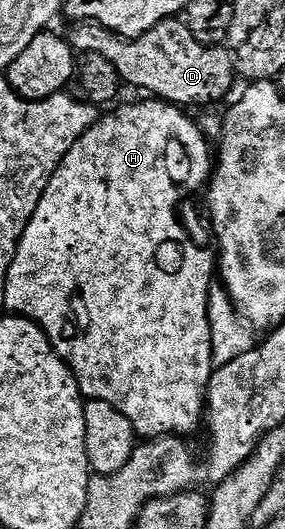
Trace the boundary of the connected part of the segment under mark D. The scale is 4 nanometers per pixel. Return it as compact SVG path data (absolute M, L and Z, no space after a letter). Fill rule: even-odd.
M174 16L172 18L164 18L159 24L155 24L155 28L151 28L147 33L141 34L137 38L122 38L121 35L111 32L107 28L103 28L98 22L79 22L70 25L69 34L67 33L67 41L73 47L77 54L86 54L87 52L95 52L95 56L103 56L111 64L115 64L115 72L121 77L122 83L126 87L134 86L137 90L146 90L146 95L152 96L154 99L163 102L172 102L174 106L182 108L190 108L189 106L197 106L200 102L217 102L229 89L233 86L233 78L235 79L235 63L232 53L224 45L218 44L215 46L208 46L199 40L195 40L195 36L191 32L191 28L180 17Z

